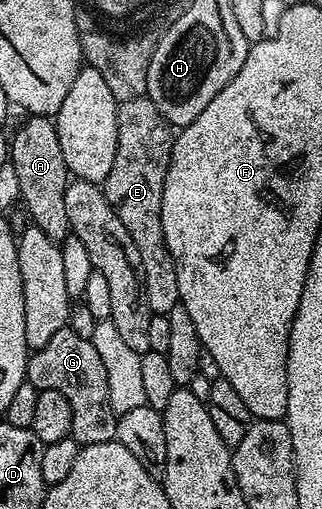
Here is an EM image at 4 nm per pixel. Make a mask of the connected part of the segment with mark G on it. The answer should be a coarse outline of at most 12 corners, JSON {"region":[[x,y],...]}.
{"region":[[69,326],[29,353],[25,383],[60,390],[79,446],[115,439],[108,370]]}

